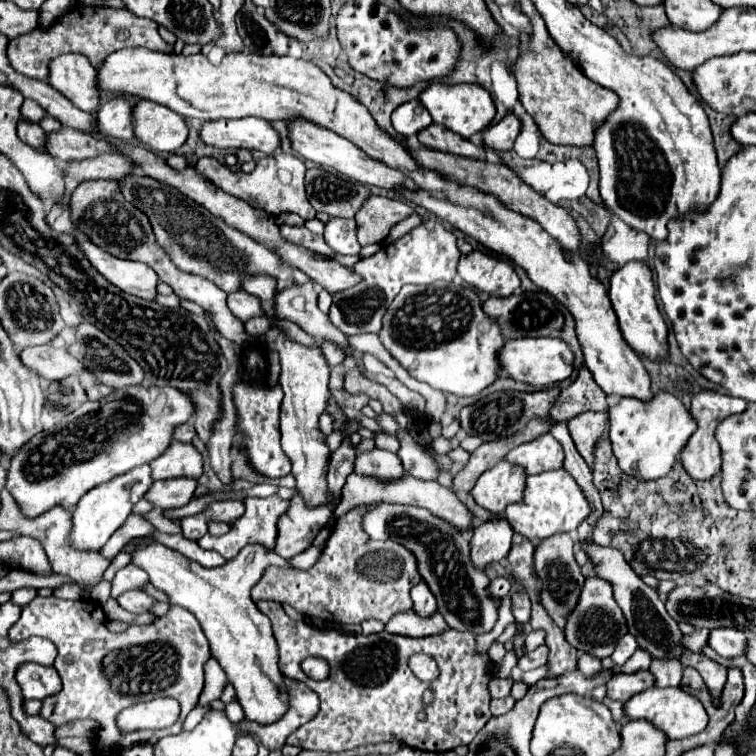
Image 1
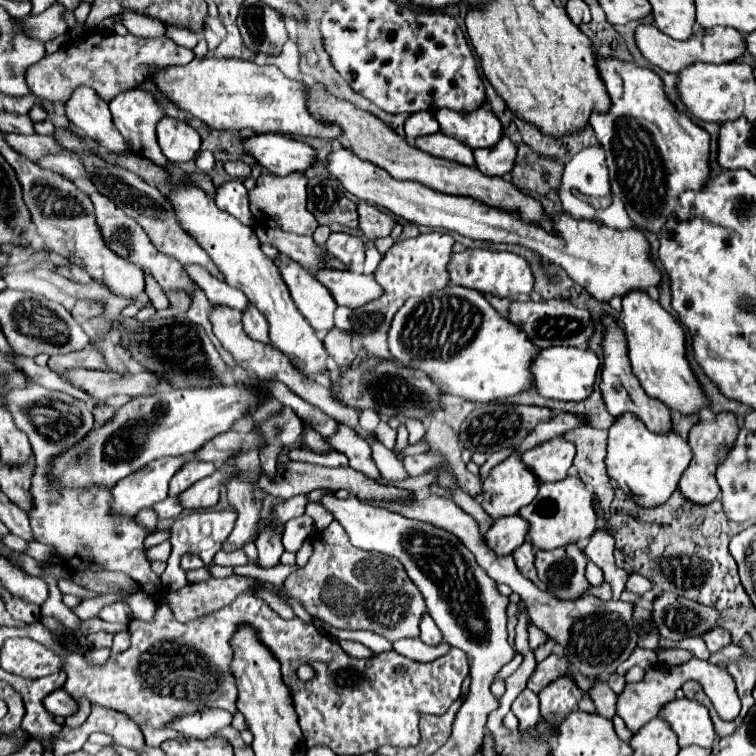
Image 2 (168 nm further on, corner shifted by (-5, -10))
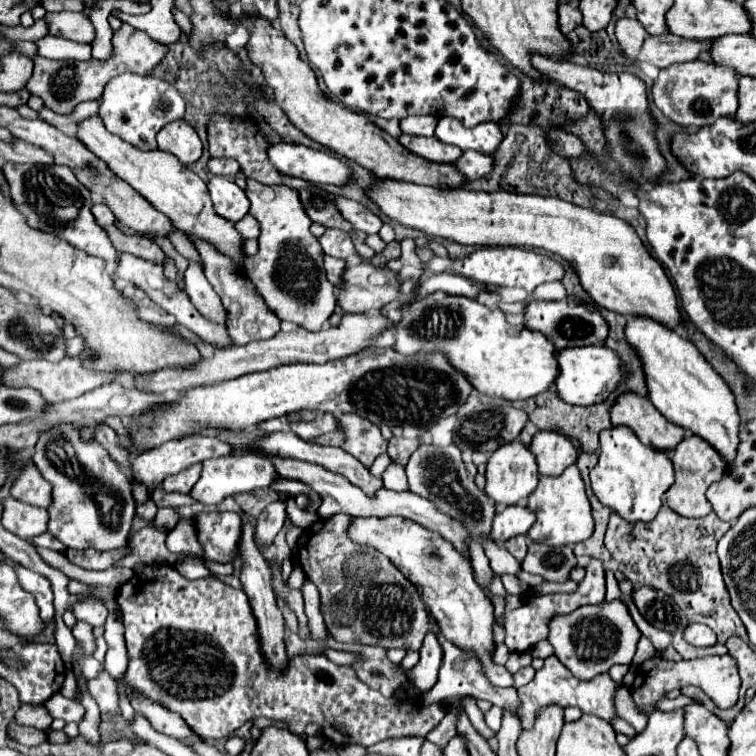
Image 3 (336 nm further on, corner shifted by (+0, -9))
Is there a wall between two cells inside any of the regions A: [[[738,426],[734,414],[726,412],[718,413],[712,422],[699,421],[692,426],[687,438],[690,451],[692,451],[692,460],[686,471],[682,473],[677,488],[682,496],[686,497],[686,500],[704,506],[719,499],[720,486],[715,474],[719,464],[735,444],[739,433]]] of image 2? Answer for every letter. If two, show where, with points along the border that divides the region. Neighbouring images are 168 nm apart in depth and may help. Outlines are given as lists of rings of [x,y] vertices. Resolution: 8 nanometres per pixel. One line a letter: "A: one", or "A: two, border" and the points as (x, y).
A: one

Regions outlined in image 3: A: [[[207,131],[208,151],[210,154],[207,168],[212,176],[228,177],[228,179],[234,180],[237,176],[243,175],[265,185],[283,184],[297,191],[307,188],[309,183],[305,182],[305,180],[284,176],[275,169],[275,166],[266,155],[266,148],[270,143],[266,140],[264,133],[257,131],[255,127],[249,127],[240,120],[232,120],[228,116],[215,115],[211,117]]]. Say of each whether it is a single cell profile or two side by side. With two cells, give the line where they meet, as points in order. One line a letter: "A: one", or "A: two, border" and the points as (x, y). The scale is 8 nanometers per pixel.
A: two, border (210, 158), (232, 158), (240, 166), (241, 174)

